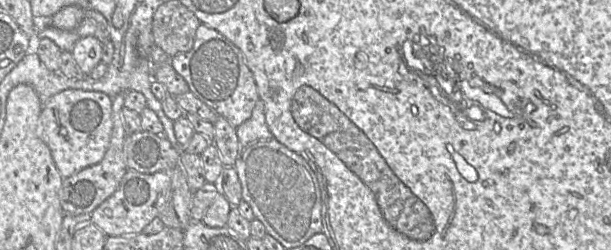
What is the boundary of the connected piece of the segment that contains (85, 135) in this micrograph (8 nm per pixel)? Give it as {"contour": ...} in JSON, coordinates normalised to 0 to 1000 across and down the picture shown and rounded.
{"contour":[[[105,360],[69,416],[65,552],[80,588],[103,712],[162,652],[178,588],[185,392],[169,368]]]}

